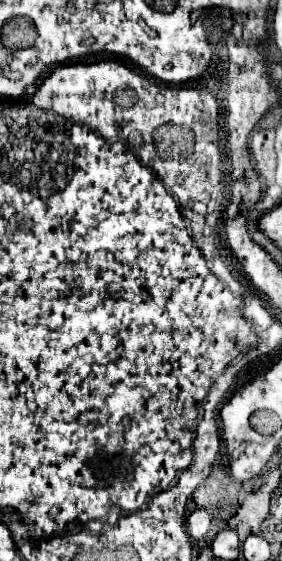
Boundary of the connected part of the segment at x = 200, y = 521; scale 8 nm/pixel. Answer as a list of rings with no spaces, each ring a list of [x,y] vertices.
[[[194,510],[188,520],[186,520],[186,526],[188,526],[188,534],[194,538],[194,540],[202,540],[210,528],[210,516],[206,510]]]

